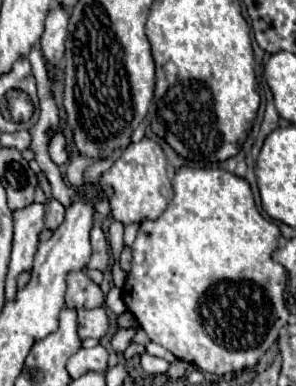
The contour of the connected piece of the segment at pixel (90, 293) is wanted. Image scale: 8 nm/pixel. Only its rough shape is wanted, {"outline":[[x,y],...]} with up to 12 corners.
{"outline":[[86,271],[68,275],[66,303],[74,309],[104,305],[104,293]]}

